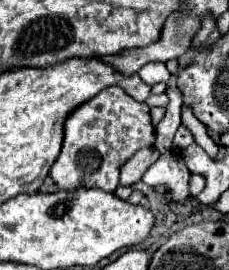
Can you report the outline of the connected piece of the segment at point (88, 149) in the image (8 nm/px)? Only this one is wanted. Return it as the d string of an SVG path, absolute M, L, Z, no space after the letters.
M106 87L90 101L78 105L64 123L62 153L50 169L50 177L58 189L98 187L114 191L118 187L120 167L140 149L154 147L156 129L146 103L130 97L122 87Z

